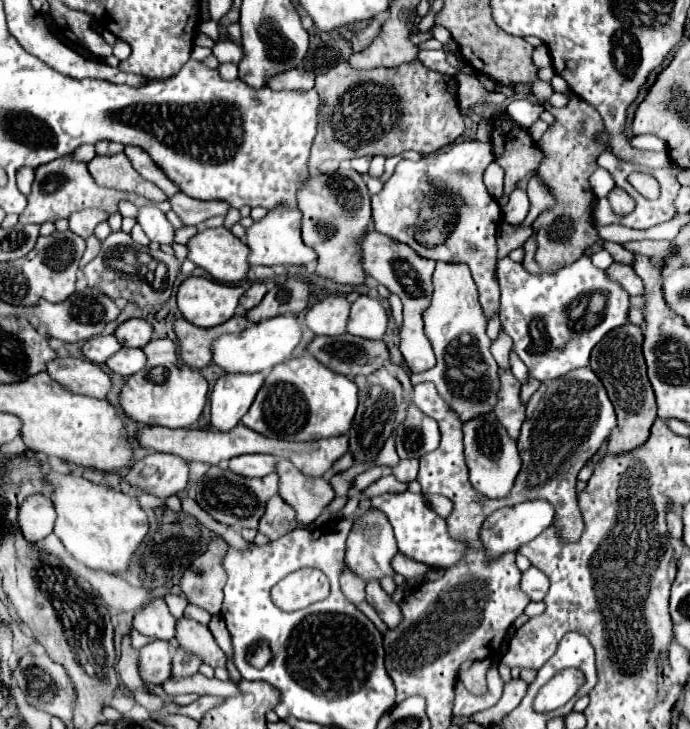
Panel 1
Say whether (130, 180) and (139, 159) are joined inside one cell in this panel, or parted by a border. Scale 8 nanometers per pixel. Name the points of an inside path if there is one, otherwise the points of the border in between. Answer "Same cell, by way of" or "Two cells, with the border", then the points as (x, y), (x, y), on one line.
Two cells, with the border (124, 151), (127, 158), (131, 161), (133, 168), (145, 180), (156, 184), (166, 194), (167, 198)

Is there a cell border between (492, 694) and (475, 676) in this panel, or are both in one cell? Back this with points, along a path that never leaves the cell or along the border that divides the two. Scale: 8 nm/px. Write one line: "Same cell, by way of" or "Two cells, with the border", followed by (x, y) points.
Two cells, with the border (469, 692), (479, 696), (487, 693), (487, 673), (490, 667), (495, 664)

